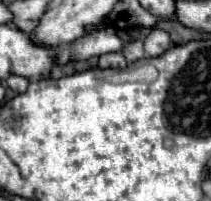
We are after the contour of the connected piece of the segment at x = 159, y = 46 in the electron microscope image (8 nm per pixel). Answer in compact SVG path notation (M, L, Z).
M153 29L153 31L147 35L147 39L145 39L145 53L147 53L149 57L157 57L157 55L165 53L169 45L171 45L169 33L163 31L163 29Z

